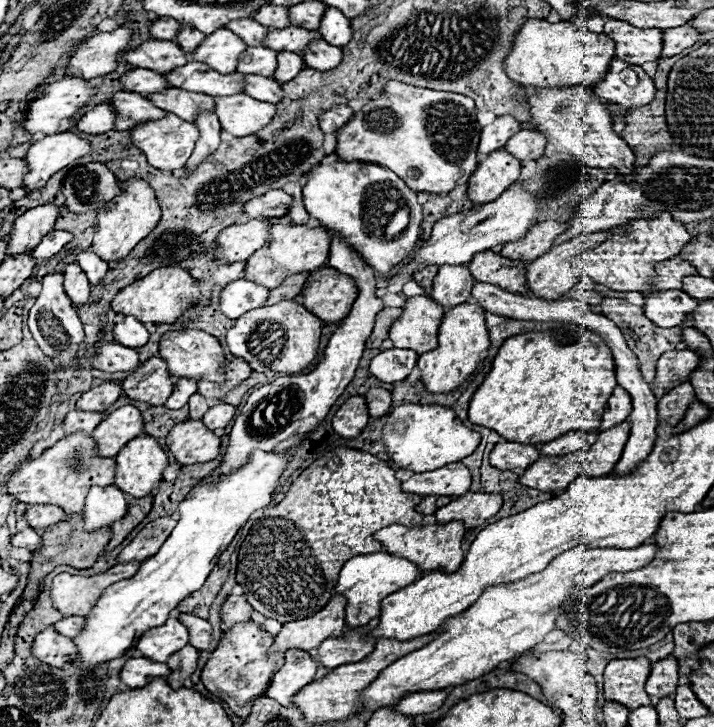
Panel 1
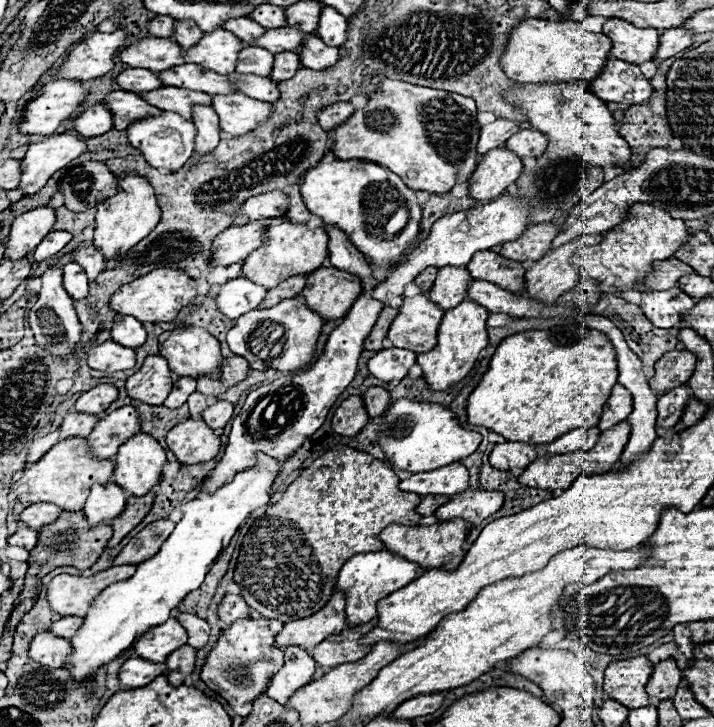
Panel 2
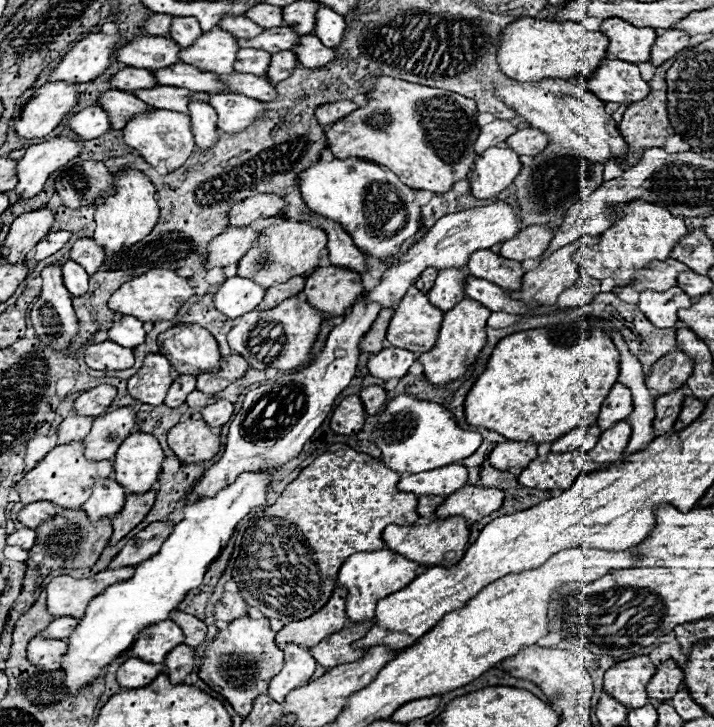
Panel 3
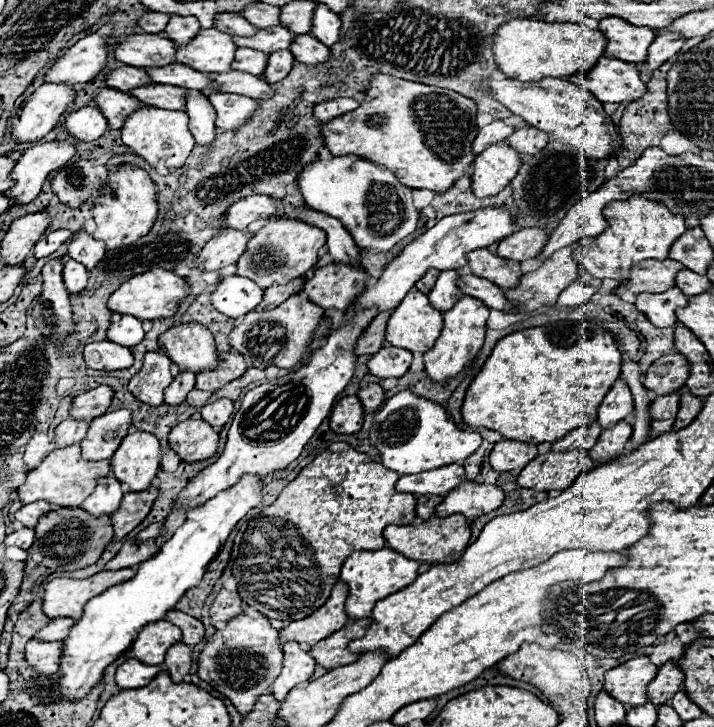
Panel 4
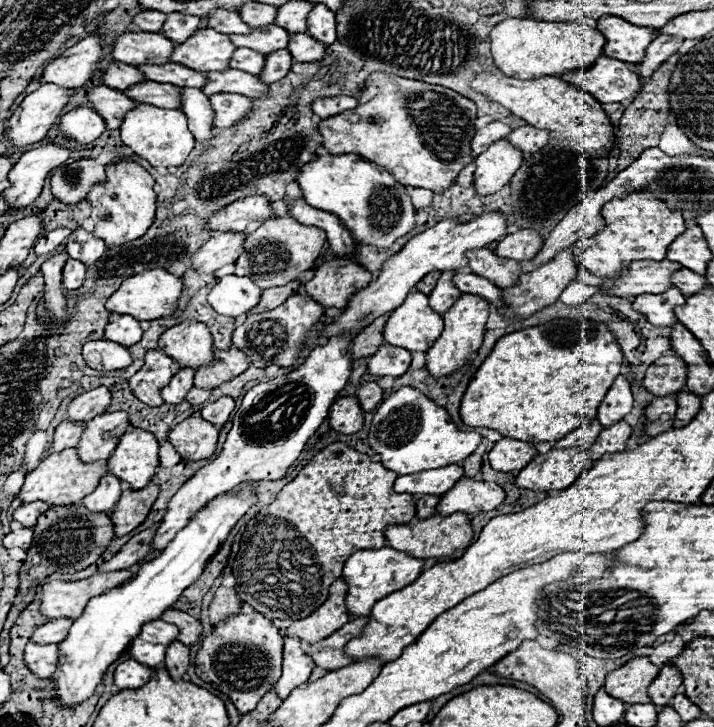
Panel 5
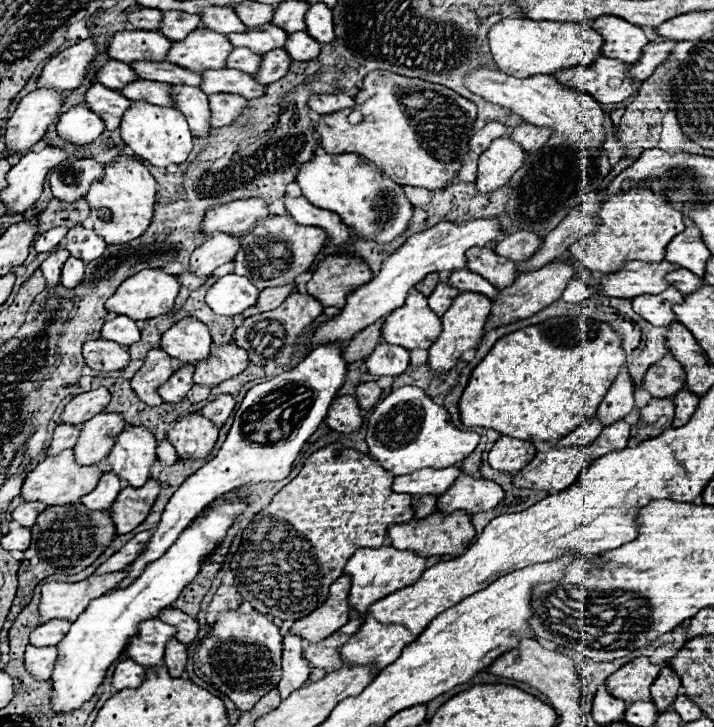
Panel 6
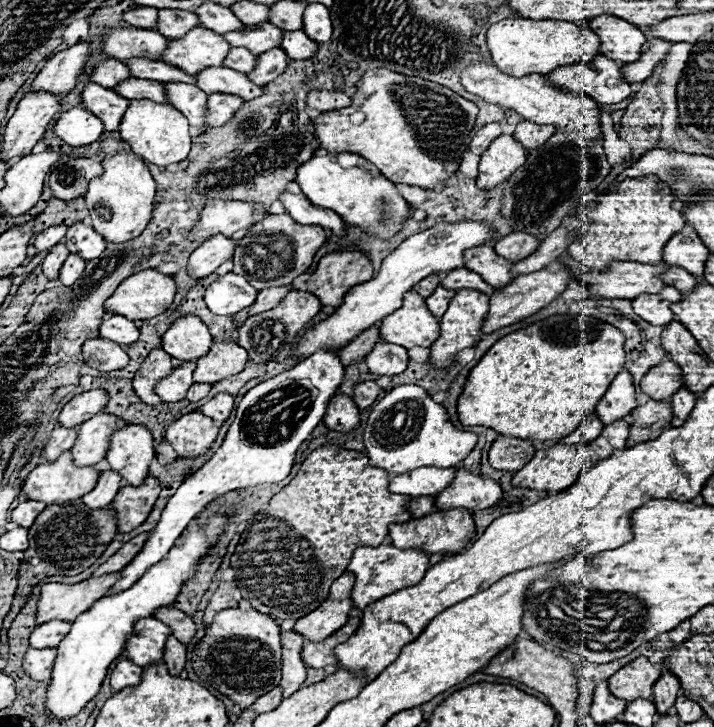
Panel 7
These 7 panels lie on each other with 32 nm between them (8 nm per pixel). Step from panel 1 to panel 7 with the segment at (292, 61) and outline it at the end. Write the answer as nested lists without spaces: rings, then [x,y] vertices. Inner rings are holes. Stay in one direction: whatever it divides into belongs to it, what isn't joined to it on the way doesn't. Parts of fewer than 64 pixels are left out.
[[[274,48],[274,52],[262,52],[262,56],[258,56],[258,64],[254,66],[254,72],[248,72],[246,76],[254,84],[264,86],[274,78],[278,78],[284,72],[286,64],[288,64],[288,56],[280,48]]]

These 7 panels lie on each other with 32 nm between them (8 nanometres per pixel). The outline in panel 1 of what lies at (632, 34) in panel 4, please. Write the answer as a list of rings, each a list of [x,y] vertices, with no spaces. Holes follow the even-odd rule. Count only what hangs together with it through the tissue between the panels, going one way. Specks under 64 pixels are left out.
[[[608,20],[604,24],[604,34],[610,36],[616,44],[614,56],[630,62],[630,64],[644,64],[644,62],[658,62],[662,52],[662,32],[660,30],[640,30],[624,20]]]

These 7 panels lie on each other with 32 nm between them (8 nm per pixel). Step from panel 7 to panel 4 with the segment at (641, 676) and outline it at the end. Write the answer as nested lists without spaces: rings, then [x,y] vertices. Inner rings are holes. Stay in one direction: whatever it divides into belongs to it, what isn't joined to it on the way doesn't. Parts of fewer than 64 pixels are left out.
[[[638,656],[606,672],[604,690],[626,706],[646,704],[650,702],[646,696],[646,688],[656,674],[658,666],[654,666],[648,656]]]

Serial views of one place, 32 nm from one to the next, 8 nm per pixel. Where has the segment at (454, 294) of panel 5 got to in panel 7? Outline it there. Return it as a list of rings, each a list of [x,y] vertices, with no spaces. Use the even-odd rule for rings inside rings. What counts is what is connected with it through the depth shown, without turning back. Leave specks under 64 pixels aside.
[[[436,288],[432,296],[426,298],[426,308],[440,320],[442,314],[446,312],[448,304],[450,304],[450,298],[454,296],[454,290],[446,290],[446,288]]]

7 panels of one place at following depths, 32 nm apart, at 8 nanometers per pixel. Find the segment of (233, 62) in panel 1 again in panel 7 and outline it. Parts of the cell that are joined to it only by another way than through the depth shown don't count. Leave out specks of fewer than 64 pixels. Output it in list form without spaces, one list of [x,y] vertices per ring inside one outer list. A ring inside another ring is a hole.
[[[198,26],[178,40],[170,38],[166,52],[162,52],[162,62],[186,74],[198,74],[206,66],[222,66],[228,50],[230,44],[222,36]]]

